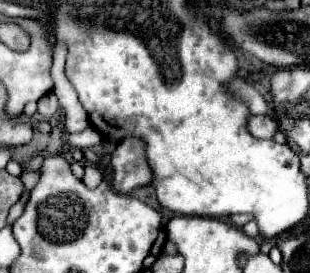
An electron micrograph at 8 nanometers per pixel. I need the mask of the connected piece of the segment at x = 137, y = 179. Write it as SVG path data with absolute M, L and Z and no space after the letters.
M125 138L119 142L111 154L113 166L113 188L121 194L129 194L139 186L147 186L153 178L153 172L145 156L147 144L141 138Z

